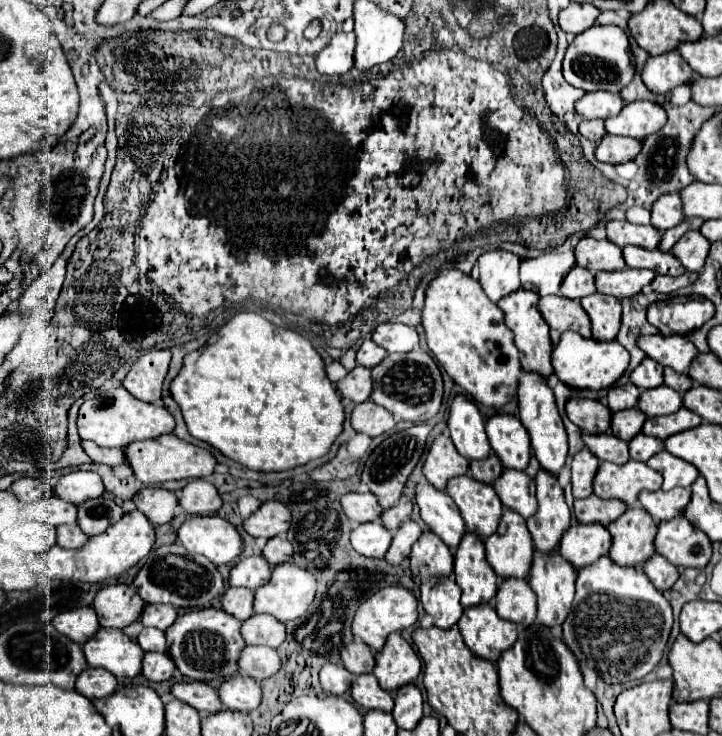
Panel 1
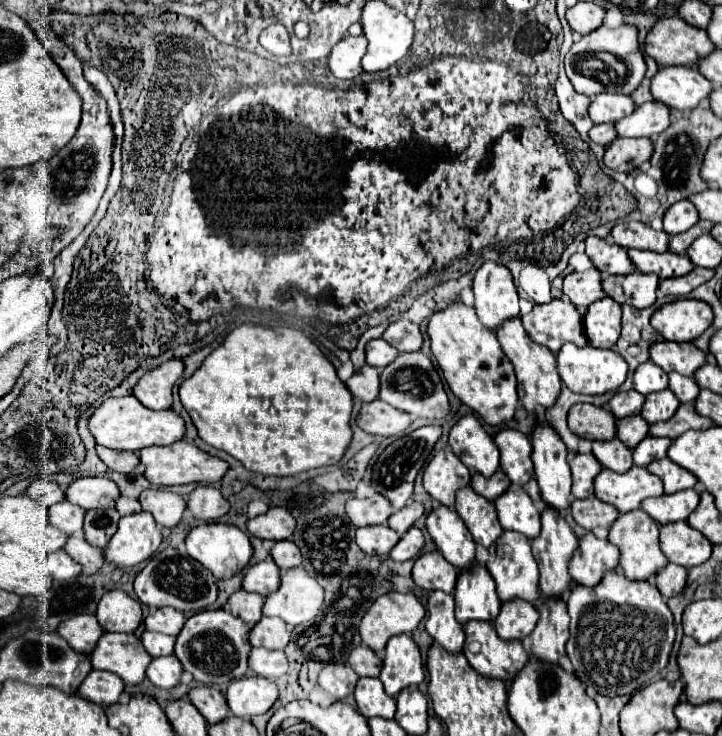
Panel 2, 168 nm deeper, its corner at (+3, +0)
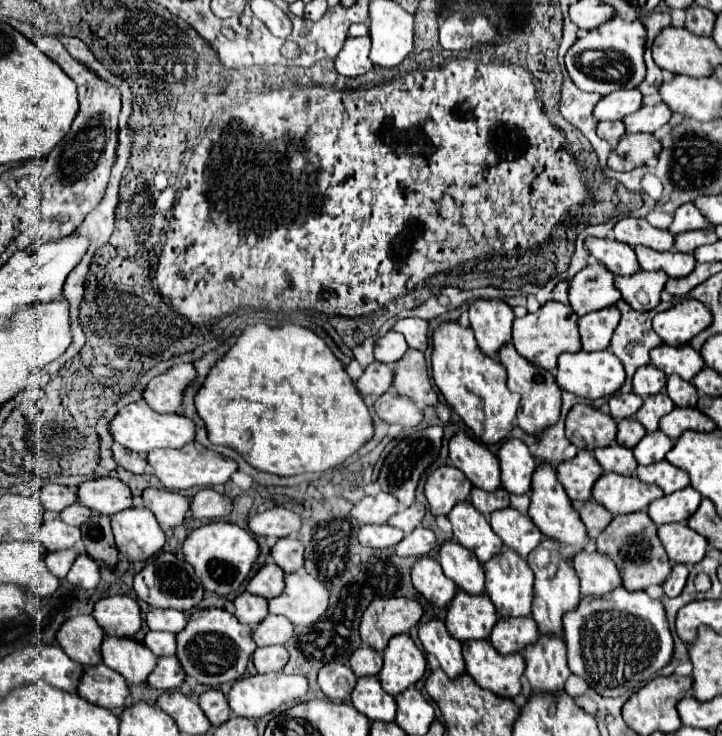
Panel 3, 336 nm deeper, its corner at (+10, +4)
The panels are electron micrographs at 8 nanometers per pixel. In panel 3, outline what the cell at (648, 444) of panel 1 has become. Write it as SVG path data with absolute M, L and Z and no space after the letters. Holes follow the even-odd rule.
M654 431L654 433L646 433L644 439L632 451L640 465L650 465L654 461L662 461L672 447L674 441L670 437L666 437L662 431Z

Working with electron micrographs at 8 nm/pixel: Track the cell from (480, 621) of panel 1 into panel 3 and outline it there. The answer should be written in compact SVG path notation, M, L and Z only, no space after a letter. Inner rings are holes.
M474 639L470 643L462 645L462 653L464 653L464 661L466 661L466 673L474 677L474 681L496 693L502 697L516 697L520 693L520 677L524 673L524 659L522 655L498 655L498 651L494 651L494 645L488 639Z

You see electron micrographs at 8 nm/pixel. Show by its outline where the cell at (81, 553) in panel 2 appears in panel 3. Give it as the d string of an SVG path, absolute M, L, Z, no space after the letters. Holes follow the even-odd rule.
M80 553L78 559L74 561L74 565L70 567L66 579L82 589L94 589L100 581L98 575L98 565L94 563L94 559L90 559L86 553Z

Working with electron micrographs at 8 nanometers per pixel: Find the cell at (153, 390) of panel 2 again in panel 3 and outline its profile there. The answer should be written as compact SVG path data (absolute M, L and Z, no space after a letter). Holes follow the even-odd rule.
M176 363L168 371L148 381L142 399L158 413L176 413L182 403L182 389L194 379L192 363Z

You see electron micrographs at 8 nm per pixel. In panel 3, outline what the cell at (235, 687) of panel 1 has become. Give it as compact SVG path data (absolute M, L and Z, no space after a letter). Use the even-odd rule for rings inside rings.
M266 673L238 679L230 693L228 703L234 715L260 719L266 713L280 707L284 701L304 699L308 683L300 675L284 673Z

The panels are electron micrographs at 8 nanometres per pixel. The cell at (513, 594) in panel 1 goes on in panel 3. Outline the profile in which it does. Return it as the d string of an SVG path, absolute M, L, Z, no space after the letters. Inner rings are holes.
M528 615L526 619L498 619L490 635L492 645L502 653L522 653L526 645L538 639L538 627Z

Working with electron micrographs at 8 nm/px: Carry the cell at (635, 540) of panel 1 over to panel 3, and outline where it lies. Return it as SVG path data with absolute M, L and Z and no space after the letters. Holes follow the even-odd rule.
M646 511L630 513L630 515L616 515L610 525L598 535L596 539L598 551L608 553L612 561L616 563L622 583L628 591L638 591L638 589L648 589L650 585L662 585L662 581L670 573L670 559L656 535L656 525L648 517Z

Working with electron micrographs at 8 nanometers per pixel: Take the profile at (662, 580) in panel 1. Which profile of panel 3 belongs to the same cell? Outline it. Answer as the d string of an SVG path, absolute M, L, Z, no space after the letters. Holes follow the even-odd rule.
M674 563L674 565L672 565L672 573L666 577L666 583L662 583L664 593L666 593L668 597L680 595L682 587L684 587L684 583L686 583L686 577L688 577L688 567Z

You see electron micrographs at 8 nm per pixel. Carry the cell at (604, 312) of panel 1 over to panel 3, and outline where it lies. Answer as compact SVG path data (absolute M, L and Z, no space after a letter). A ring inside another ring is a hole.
M604 307L602 311L592 311L578 319L582 349L584 351L602 351L610 345L612 333L620 321L620 311L616 307Z

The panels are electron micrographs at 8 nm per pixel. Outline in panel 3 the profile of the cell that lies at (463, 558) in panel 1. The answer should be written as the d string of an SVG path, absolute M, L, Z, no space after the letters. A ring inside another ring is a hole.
M458 591L446 613L448 633L458 641L488 639L496 621L498 613L488 595L470 599L470 595L462 595L462 591Z

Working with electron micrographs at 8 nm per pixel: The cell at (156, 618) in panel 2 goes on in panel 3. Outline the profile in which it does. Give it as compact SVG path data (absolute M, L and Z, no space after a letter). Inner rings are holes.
M150 609L146 613L146 623L152 631L168 631L178 633L186 627L188 617L176 609Z

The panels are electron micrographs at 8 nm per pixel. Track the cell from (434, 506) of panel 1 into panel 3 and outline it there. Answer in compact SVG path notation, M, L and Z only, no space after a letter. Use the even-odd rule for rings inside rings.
M444 539L440 543L440 565L444 575L450 577L462 591L470 595L484 591L484 571L478 559L474 559L474 553L466 551L466 547L458 547L454 539Z

